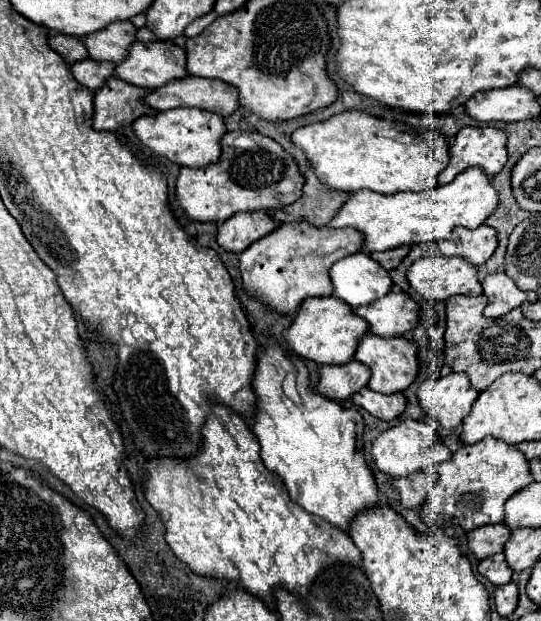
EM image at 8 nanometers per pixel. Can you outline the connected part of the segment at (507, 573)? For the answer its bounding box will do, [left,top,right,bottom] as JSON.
[477,553,513,585]

